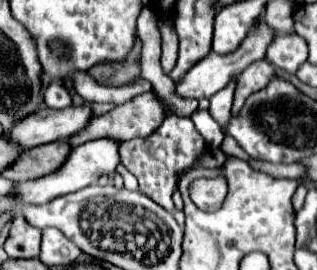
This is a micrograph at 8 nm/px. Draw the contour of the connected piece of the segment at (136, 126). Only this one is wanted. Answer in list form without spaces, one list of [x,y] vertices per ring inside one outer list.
[[[143,93],[143,95],[137,95],[135,99],[129,99],[127,103],[119,105],[119,107],[115,107],[113,111],[101,115],[101,117],[91,117],[91,123],[87,123],[83,130],[77,131],[75,135],[71,135],[71,139],[67,139],[67,143],[71,145],[71,149],[75,149],[75,147],[87,141],[99,138],[111,138],[119,142],[137,137],[145,138],[151,135],[163,123],[163,119],[165,119],[165,111],[159,105],[159,101],[155,99],[155,95],[153,93]]]

